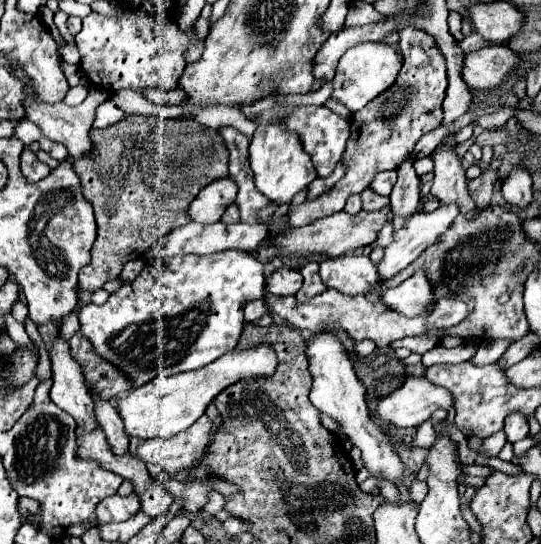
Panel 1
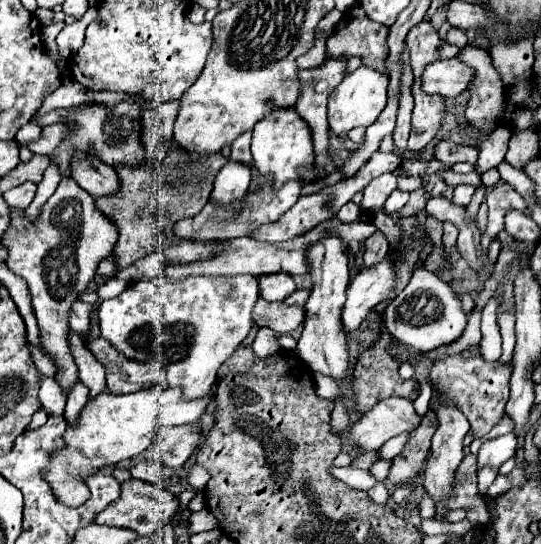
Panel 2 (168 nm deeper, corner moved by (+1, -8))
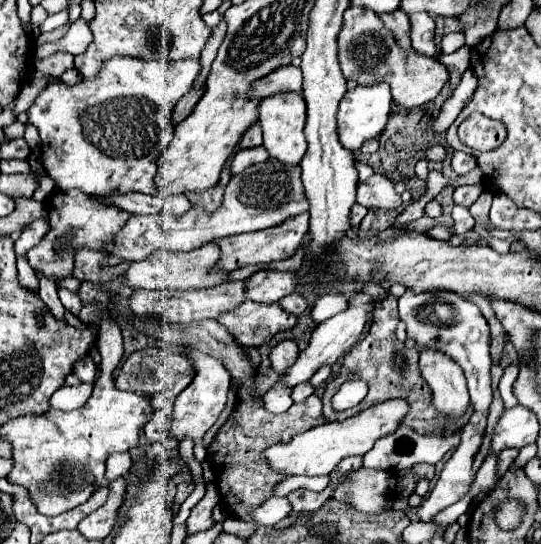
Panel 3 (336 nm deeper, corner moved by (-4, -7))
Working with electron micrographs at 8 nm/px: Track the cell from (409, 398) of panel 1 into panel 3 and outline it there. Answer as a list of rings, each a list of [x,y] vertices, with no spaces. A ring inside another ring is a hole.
[[[388,399],[342,423],[318,425],[306,433],[296,435],[290,443],[274,445],[266,449],[264,457],[268,459],[272,469],[286,475],[328,475],[344,457],[366,455],[372,449],[374,441],[394,433],[394,429],[398,429],[398,425],[404,421],[408,411],[410,405],[406,399]]]

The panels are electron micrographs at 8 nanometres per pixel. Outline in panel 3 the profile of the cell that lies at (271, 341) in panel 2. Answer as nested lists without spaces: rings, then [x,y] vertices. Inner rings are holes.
[[[284,339],[280,343],[276,343],[272,349],[270,349],[270,367],[278,373],[278,375],[284,375],[298,359],[298,345],[294,339]]]

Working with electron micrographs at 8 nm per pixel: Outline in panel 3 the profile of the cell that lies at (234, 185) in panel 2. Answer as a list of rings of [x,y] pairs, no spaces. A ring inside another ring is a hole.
[[[262,145],[258,149],[244,149],[244,151],[238,151],[232,165],[230,165],[230,173],[232,175],[238,175],[242,173],[246,167],[254,165],[254,163],[260,163],[260,161],[266,161],[266,149],[262,149]]]

